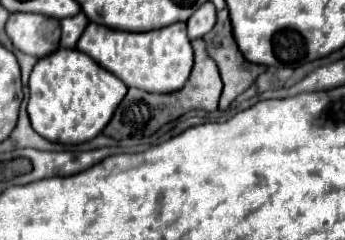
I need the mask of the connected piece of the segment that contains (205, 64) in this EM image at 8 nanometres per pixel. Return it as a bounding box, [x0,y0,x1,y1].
[175,39,221,113]

